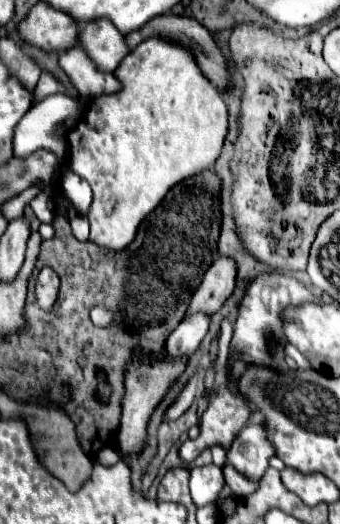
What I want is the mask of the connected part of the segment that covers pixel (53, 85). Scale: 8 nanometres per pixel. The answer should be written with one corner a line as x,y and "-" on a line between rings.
42,71
39,81
35,87
35,98
33,98
32,106
43,100
45,97
55,93
62,93
74,98
74,96
71,95
49,72

